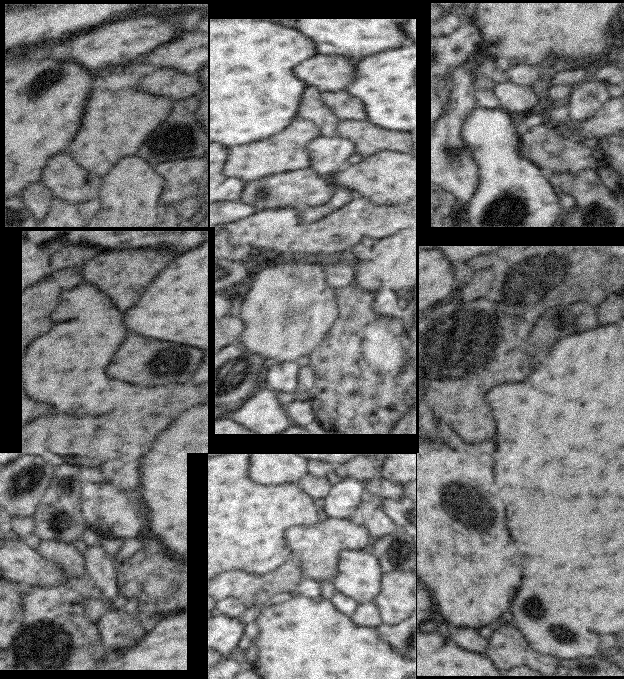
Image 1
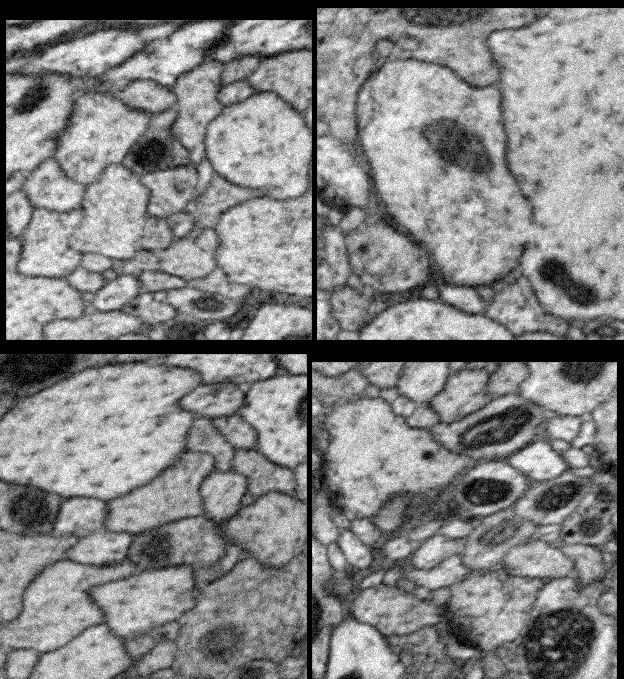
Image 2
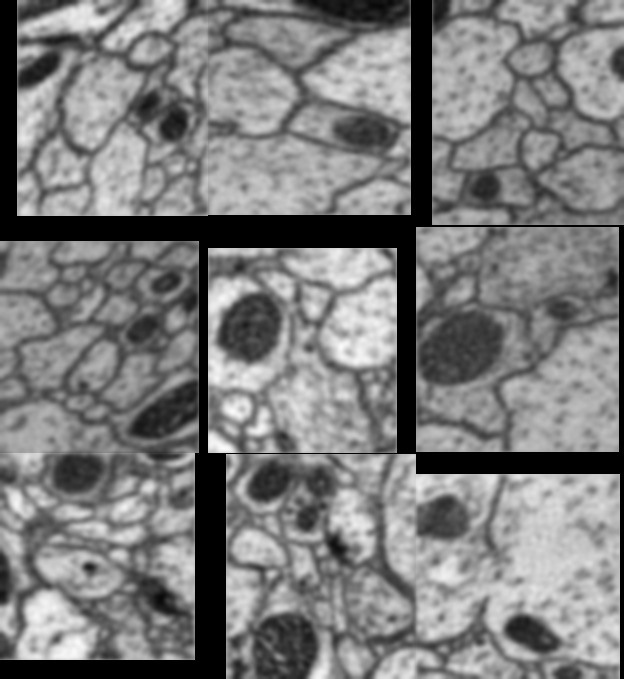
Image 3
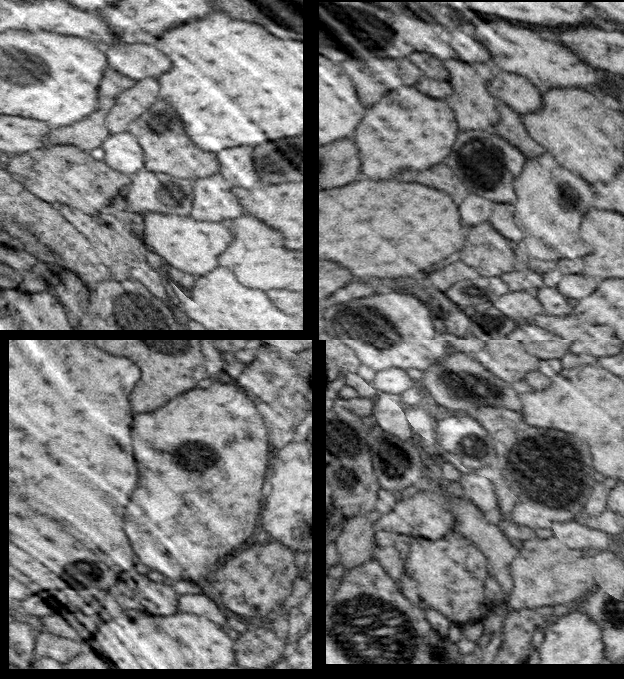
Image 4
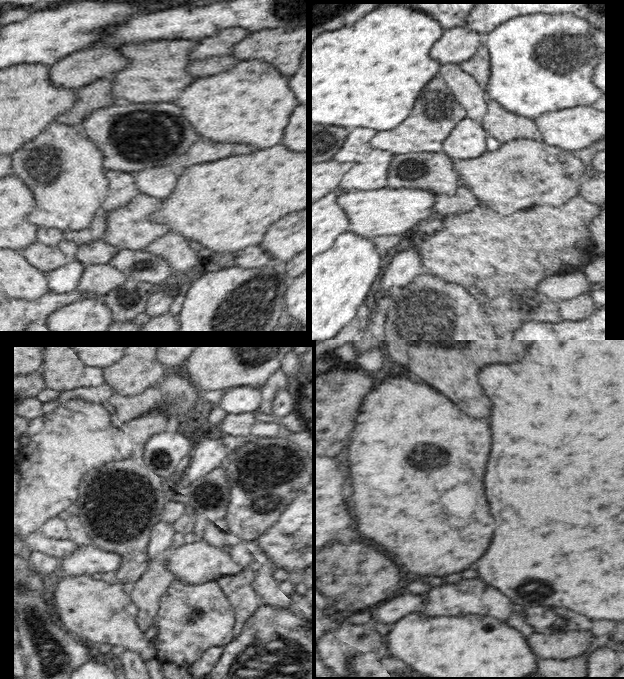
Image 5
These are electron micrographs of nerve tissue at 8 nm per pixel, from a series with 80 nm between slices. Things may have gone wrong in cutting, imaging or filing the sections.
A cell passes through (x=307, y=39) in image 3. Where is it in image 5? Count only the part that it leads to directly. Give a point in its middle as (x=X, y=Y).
(x=285, y=47)

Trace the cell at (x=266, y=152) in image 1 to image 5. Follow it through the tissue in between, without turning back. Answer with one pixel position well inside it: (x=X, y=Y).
(x=420, y=133)

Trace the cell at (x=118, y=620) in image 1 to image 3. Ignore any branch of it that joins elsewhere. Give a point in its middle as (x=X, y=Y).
(x=356, y=660)

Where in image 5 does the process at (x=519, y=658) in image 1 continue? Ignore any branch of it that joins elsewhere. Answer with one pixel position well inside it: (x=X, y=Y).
(x=469, y=597)

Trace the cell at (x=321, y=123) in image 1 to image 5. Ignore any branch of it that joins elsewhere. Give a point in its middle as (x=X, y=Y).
(x=472, y=98)

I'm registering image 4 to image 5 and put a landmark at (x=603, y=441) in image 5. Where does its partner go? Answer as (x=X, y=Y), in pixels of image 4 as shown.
(x=18, y=431)

